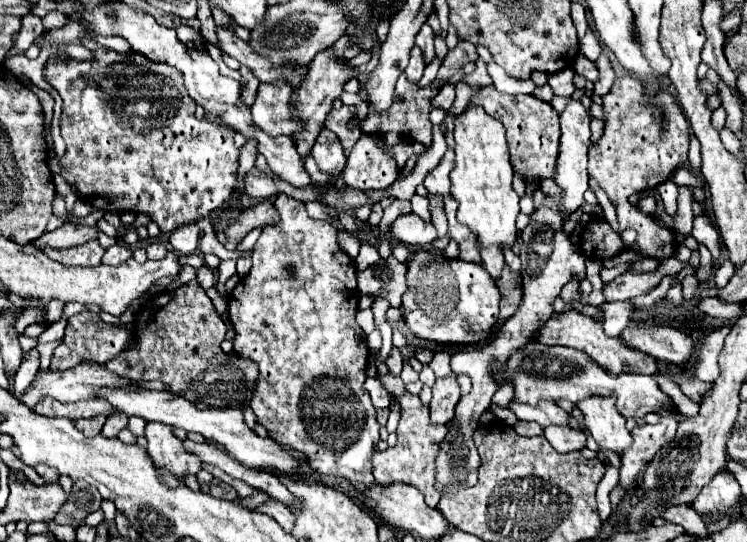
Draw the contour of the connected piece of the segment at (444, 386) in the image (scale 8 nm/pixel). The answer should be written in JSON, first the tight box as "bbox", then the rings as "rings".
{"bbox":[430,374,460,424],"rings":[[[456,374],[446,378],[438,378],[432,386],[432,402],[430,402],[430,420],[432,424],[448,424],[454,418],[454,408],[460,400],[460,386],[456,382]]]}

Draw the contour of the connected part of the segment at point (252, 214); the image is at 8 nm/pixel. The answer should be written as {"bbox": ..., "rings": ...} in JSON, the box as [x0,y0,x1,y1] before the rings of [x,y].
{"bbox":[226,202,278,242],"rings":[[[260,202],[254,208],[242,212],[238,216],[238,222],[226,228],[226,236],[228,236],[230,242],[240,242],[252,228],[274,224],[274,220],[278,220],[278,214],[274,212],[274,206],[270,202]]]}

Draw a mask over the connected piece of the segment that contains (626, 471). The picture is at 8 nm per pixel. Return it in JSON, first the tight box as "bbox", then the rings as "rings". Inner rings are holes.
{"bbox":[618,416,678,488],"rings":[[[664,416],[656,426],[646,424],[642,428],[632,430],[634,442],[622,456],[618,486],[630,488],[636,484],[638,474],[646,468],[646,464],[654,458],[654,454],[674,438],[676,426],[678,422],[674,418]]]}

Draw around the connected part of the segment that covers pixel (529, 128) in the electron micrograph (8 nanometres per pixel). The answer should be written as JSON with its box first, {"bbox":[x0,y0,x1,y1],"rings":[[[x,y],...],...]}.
{"bbox":[468,86,560,186],"rings":[[[482,86],[470,96],[468,106],[480,106],[486,110],[488,116],[502,122],[502,126],[506,128],[514,174],[520,174],[526,184],[540,186],[542,180],[554,176],[554,168],[558,162],[558,146],[560,146],[560,124],[558,124],[558,112],[548,102],[538,100],[532,94],[508,96],[498,92],[494,86]]]}

